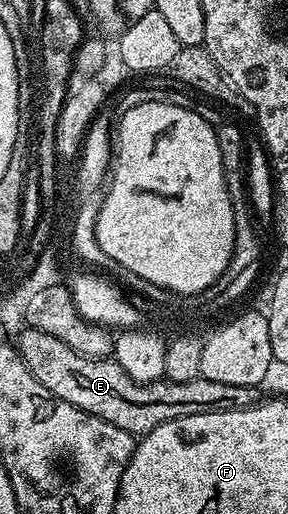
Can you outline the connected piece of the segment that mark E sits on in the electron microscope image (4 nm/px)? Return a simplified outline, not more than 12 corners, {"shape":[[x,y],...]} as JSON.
{"shape":[[33,328],[28,372],[60,400],[141,436],[180,416],[257,406],[259,387],[137,382]]}

